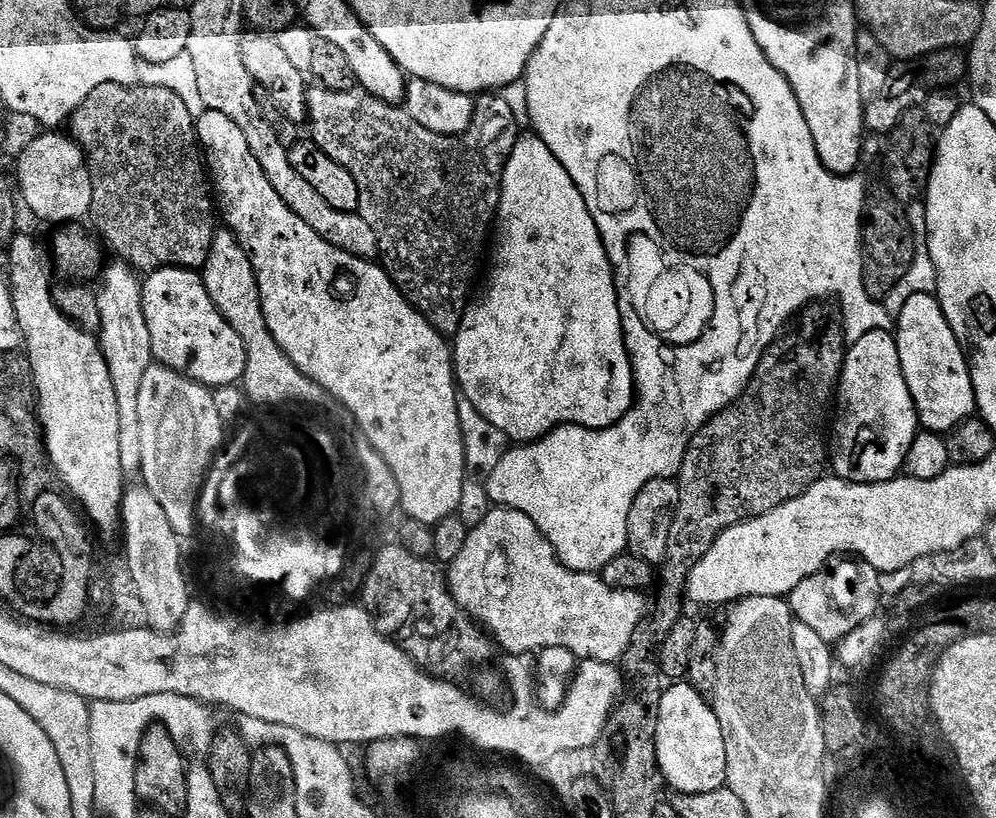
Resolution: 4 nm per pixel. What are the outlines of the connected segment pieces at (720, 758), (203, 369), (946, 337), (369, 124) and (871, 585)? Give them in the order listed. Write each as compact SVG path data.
M676 682L665 687L658 714L656 735L656 766L663 783L676 792L706 794L728 783L726 775L726 742L722 738L719 722L706 722L710 718L692 718L692 712L702 712L702 701L687 682Z
M160 268L143 281L142 306L155 363L183 372L209 390L239 385L246 370L246 346L222 318L203 279L186 268Z
M930 293L915 294L907 299L899 317L894 320L894 335L898 346L898 358L902 358L902 374L910 394L914 398L916 413L920 416L921 429L947 434L977 411L976 395L972 385L972 369L968 363L965 345L954 334L940 301Z
M312 86L308 89L308 120L310 125L312 124L311 143L315 147L321 148L330 158L334 158L334 162L338 162L338 166L350 170L360 195L359 214L377 235L378 256L382 261L382 267L388 272L388 277L396 283L397 290L423 314L426 322L430 322L430 326L434 326L441 336L455 337L456 331L462 326L464 311L468 309L470 303L468 291L472 288L472 279L475 278L476 267L480 264L480 251L483 250L484 243L486 243L485 248L489 243L490 229L493 227L500 207L500 180L504 177L504 167L522 133L522 128L516 125L516 112L508 105L507 98L504 97L504 94L481 95L476 100L471 126L461 136L443 136L434 134L434 130L426 130L426 126L414 122L414 118L407 116L403 107L382 102L378 98L374 98L374 94L370 94L359 86L345 92L331 92L329 88Z
M836 558L810 574L810 578L798 582L791 596L787 597L787 602L797 621L806 623L819 637L829 642L839 642L879 613L882 602L880 575L876 567L865 560Z

